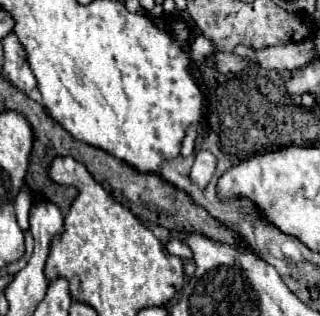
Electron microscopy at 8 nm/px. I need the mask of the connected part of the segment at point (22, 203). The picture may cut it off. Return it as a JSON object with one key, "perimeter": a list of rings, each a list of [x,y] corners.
{"perimeter":[[[22,188],[20,194],[16,196],[16,216],[18,216],[20,228],[26,232],[28,218],[30,218],[30,192],[28,192],[28,188]]]}

